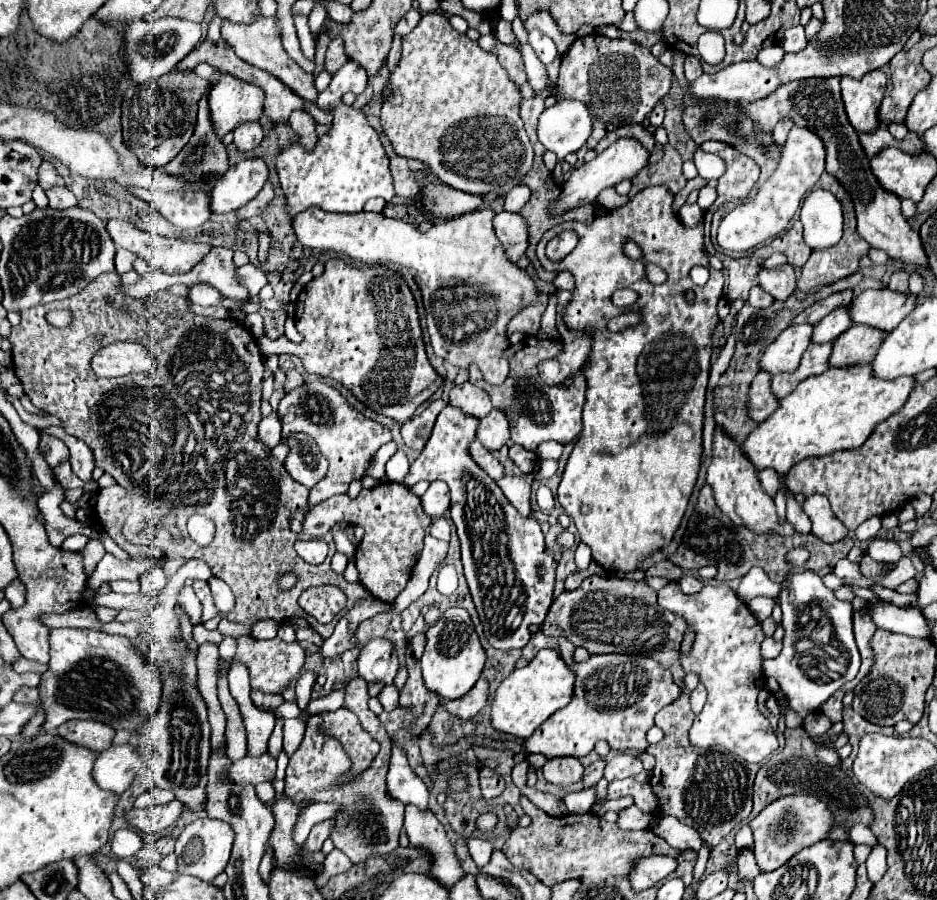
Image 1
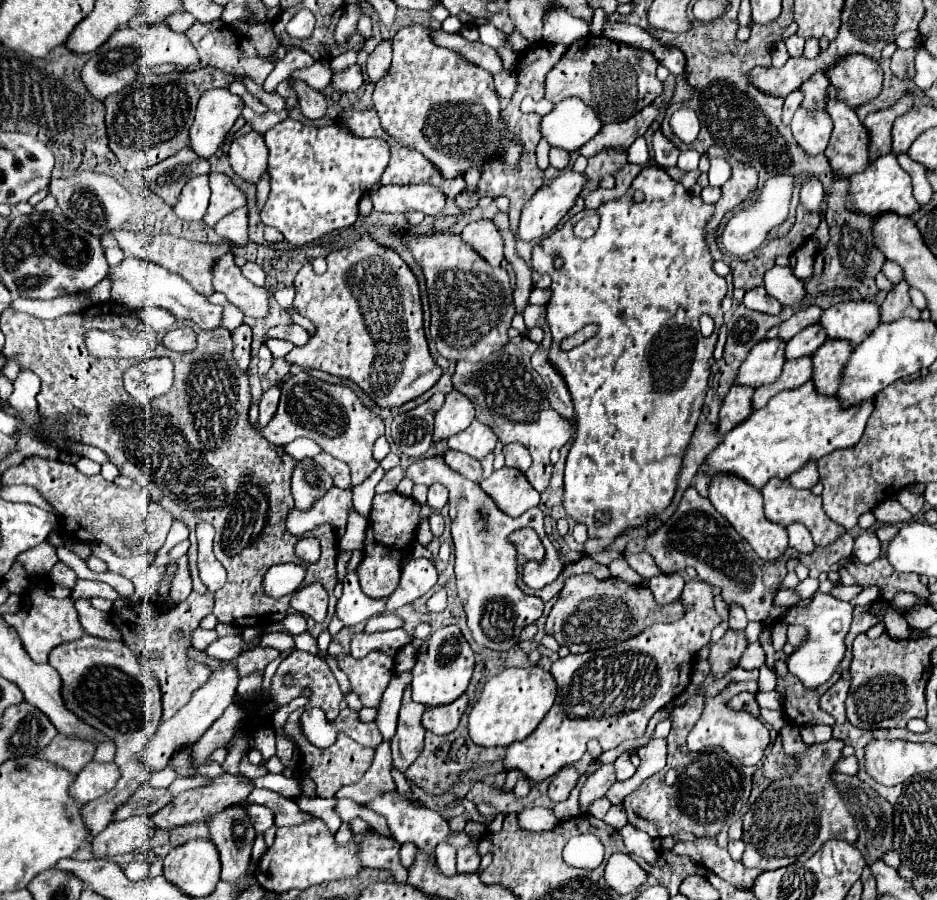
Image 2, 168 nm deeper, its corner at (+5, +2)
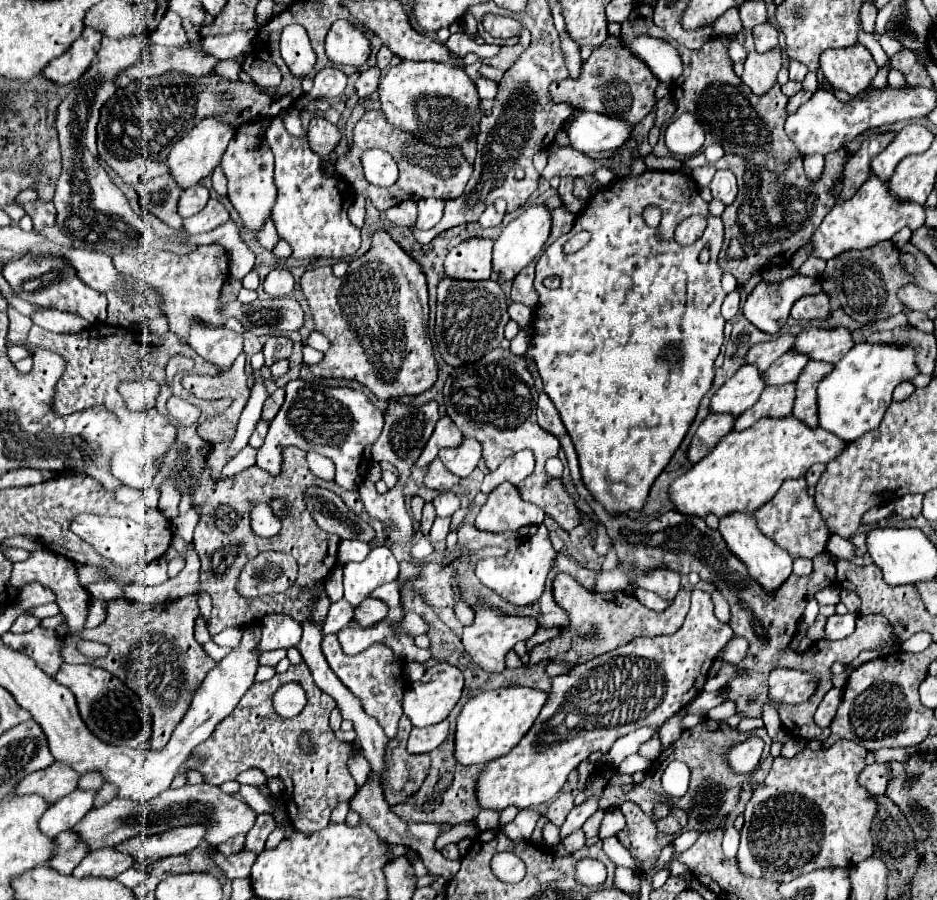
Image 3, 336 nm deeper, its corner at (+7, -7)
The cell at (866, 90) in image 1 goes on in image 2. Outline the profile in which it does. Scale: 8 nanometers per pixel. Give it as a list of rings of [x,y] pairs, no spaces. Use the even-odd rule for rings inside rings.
[[[864,54],[844,56],[844,60],[828,68],[828,78],[838,88],[840,100],[852,108],[874,100],[882,88],[882,68],[878,60]]]

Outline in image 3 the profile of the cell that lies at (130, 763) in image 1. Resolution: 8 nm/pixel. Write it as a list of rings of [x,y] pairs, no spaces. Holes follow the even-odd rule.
[[[74,789],[66,797],[58,799],[56,805],[50,805],[50,809],[40,819],[42,833],[48,833],[48,837],[56,837],[62,829],[72,829],[92,807],[98,791],[84,791]]]

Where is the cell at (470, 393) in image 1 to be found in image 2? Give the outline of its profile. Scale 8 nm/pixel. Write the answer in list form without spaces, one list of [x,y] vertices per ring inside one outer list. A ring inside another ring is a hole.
[[[452,390],[446,396],[444,406],[436,412],[436,426],[434,426],[432,444],[438,444],[440,440],[448,440],[450,436],[466,430],[472,420],[474,420],[472,402],[466,396],[462,396],[460,392]]]

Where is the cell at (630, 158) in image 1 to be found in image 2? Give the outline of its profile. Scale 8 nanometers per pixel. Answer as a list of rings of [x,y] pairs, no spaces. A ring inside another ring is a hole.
[[[564,172],[562,176],[558,176],[556,180],[552,180],[550,184],[544,184],[536,194],[534,198],[530,198],[524,208],[522,208],[522,216],[520,216],[520,222],[518,222],[518,232],[516,236],[522,240],[522,242],[530,242],[530,240],[540,240],[544,236],[548,236],[556,224],[566,216],[566,212],[574,206],[574,200],[578,198],[578,194],[582,192],[586,184],[586,176],[584,174],[578,174],[578,172]]]

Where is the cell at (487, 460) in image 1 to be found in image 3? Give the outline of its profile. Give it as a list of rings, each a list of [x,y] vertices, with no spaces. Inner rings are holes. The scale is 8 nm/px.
[[[434,459],[428,467],[428,473],[424,477],[424,485],[430,487],[430,489],[438,489],[438,491],[448,491],[452,489],[454,485],[460,483],[460,477],[450,473],[440,459]]]

